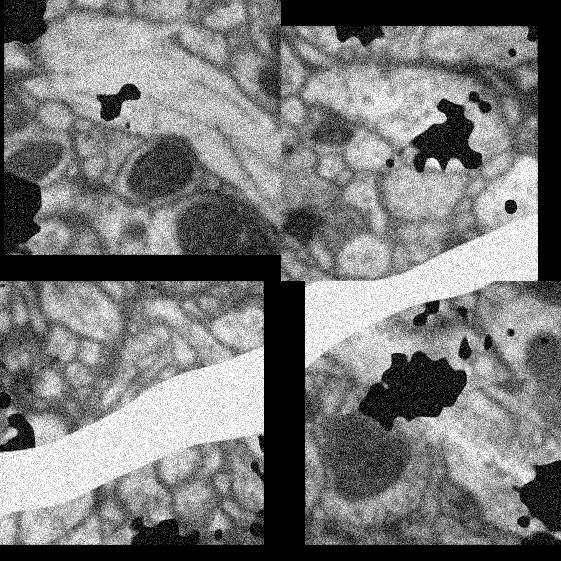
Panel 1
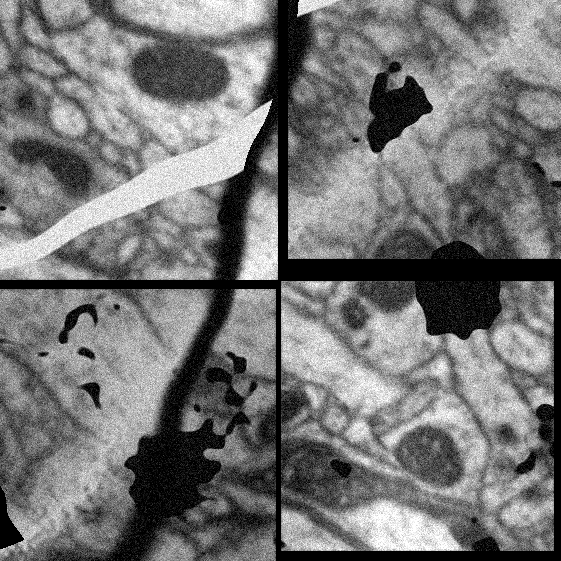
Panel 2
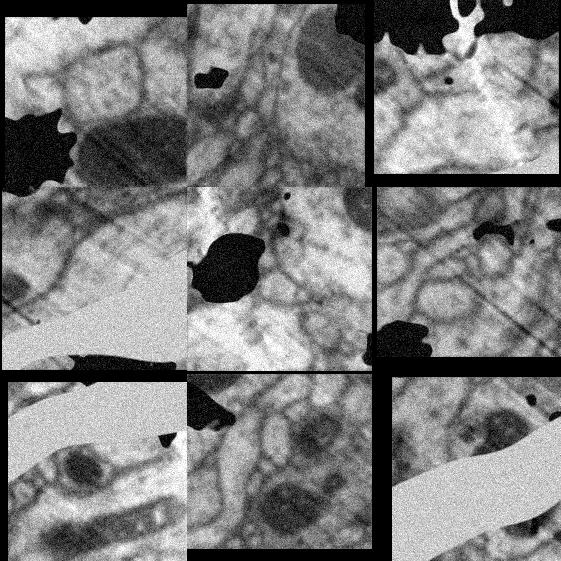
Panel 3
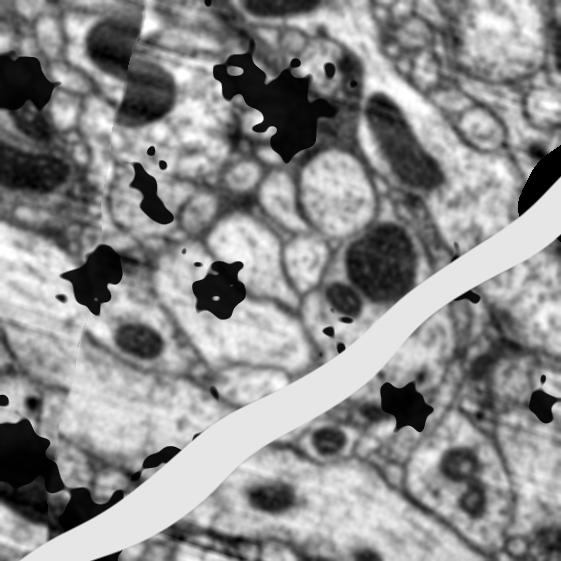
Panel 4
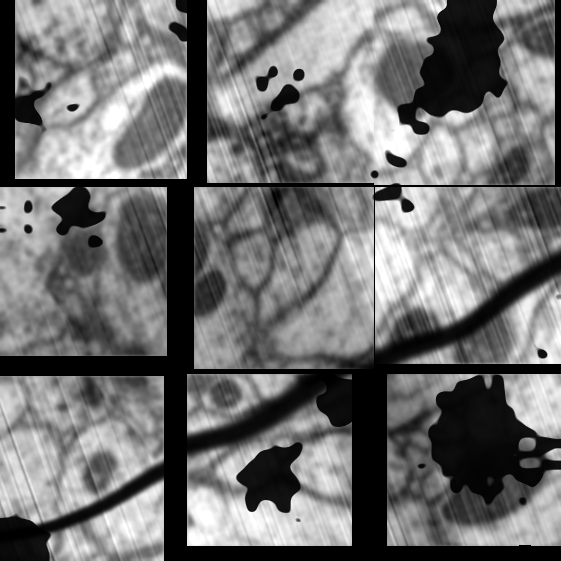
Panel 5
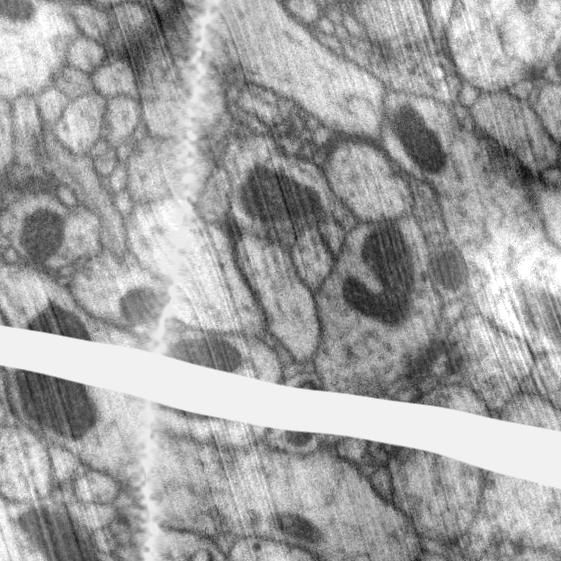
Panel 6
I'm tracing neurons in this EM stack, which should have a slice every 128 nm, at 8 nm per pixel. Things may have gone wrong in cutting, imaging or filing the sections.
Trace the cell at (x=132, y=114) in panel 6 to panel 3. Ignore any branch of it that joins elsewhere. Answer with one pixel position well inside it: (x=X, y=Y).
(x=238, y=455)

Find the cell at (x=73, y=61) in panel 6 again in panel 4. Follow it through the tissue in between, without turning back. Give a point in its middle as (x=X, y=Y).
(x=48, y=30)

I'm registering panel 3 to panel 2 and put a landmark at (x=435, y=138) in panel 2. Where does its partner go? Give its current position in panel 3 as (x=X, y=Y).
(x=499, y=304)

